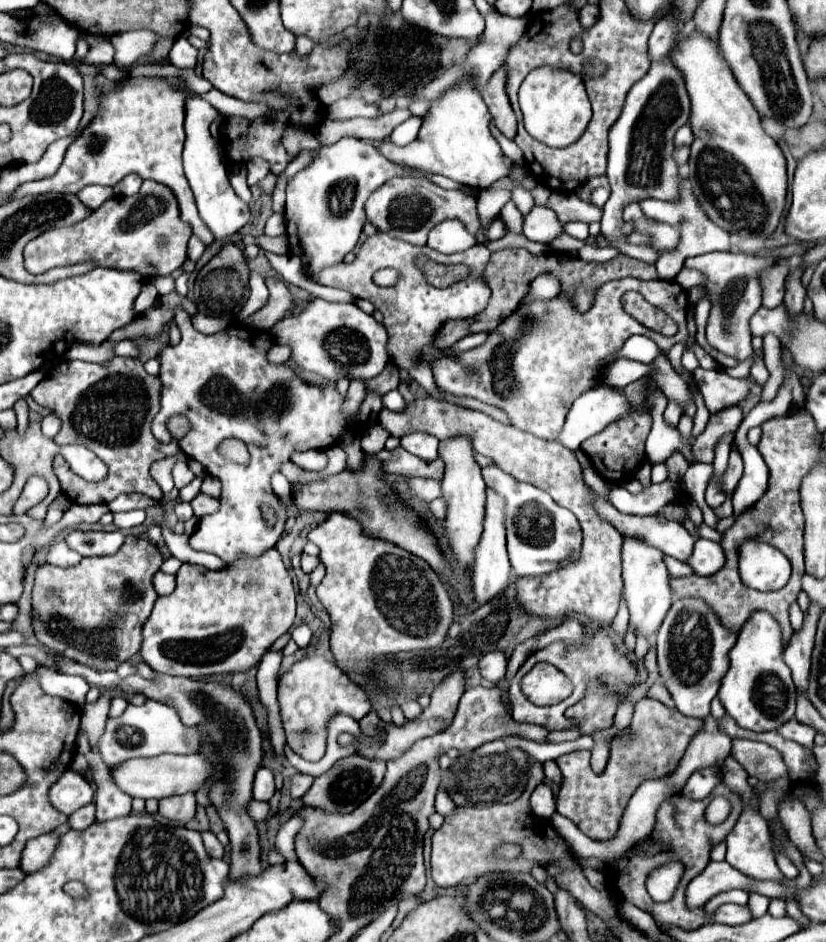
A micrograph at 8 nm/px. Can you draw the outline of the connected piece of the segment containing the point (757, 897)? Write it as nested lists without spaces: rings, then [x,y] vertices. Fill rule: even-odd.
[[[753,892],[751,898],[749,898],[749,908],[751,908],[751,914],[753,918],[759,918],[763,914],[767,914],[767,906],[769,906],[769,898]]]

